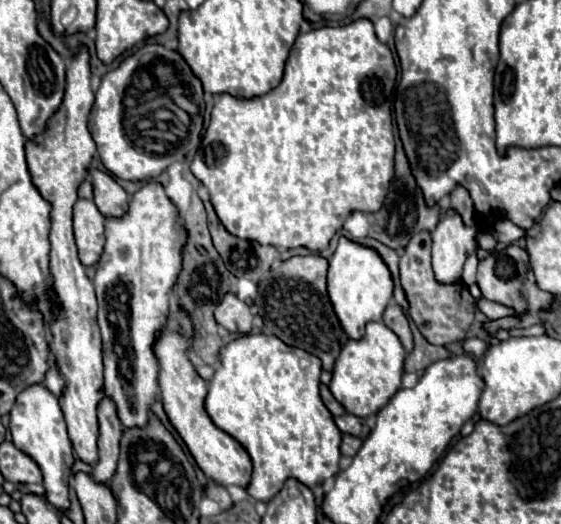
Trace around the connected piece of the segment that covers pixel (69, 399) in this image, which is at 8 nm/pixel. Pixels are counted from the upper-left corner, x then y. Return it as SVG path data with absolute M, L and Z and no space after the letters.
M83 50L77 54L67 70L67 90L59 112L49 120L49 128L43 136L25 144L27 164L33 176L33 184L45 200L51 202L51 274L53 286L61 302L61 312L51 320L51 352L55 354L57 366L67 380L67 392L59 398L65 414L67 430L73 442L73 450L79 460L95 464L99 460L99 400L103 400L103 360L101 360L101 334L97 326L97 304L95 288L85 274L78 256L73 236L73 206L77 202L79 184L87 178L91 160L97 152L95 142L87 130L87 120L95 96L91 92L89 54Z

